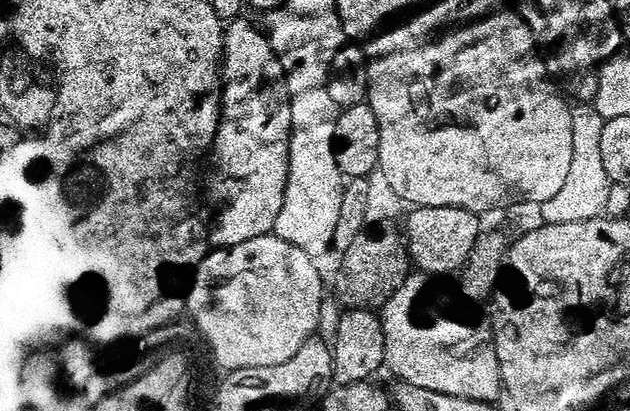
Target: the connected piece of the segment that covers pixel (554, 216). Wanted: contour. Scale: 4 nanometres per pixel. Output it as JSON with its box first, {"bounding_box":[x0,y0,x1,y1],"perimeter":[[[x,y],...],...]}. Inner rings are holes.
{"bounding_box":[539,104,612,224],"perimeter":[[[576,104],[570,109],[570,132],[574,139],[574,153],[570,155],[570,169],[566,181],[550,200],[539,203],[541,219],[554,224],[566,224],[578,220],[590,220],[604,214],[606,195],[610,192],[612,181],[606,176],[602,165],[602,124],[604,118],[592,104]]]}

